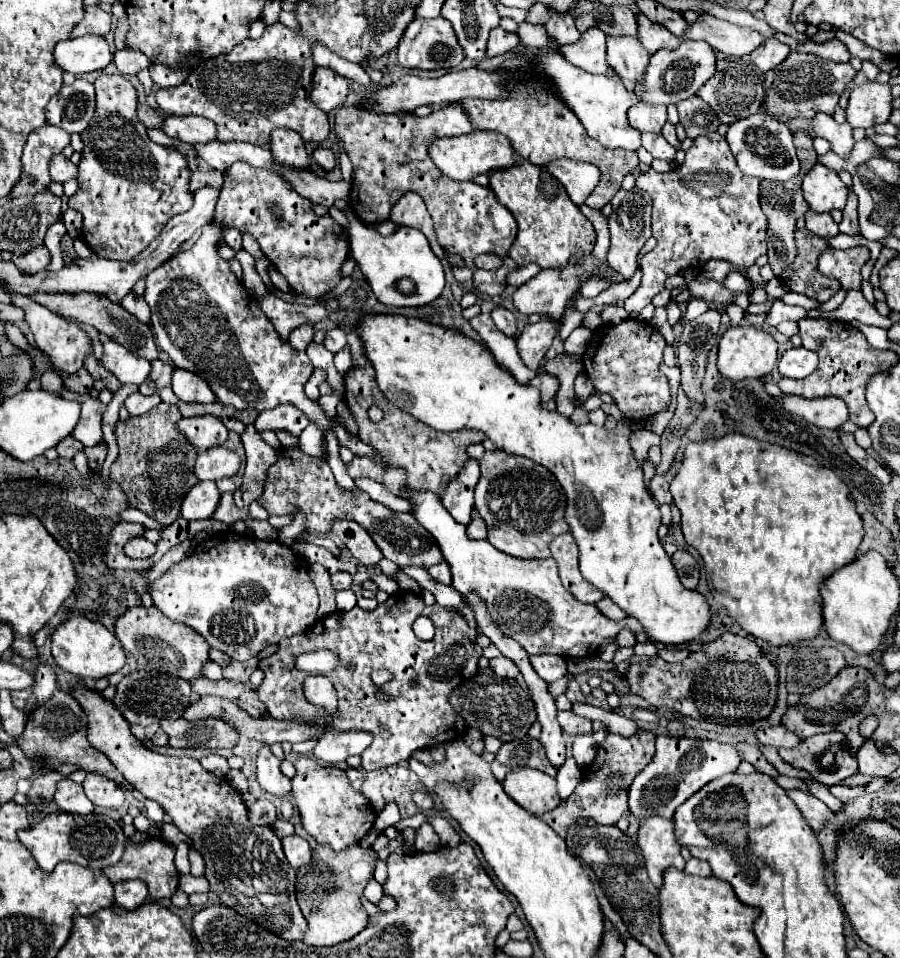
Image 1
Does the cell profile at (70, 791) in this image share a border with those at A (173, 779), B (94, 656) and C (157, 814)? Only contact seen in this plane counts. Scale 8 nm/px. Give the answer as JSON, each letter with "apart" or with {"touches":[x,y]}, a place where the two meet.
{"A":"apart","B":"apart","C":"apart"}

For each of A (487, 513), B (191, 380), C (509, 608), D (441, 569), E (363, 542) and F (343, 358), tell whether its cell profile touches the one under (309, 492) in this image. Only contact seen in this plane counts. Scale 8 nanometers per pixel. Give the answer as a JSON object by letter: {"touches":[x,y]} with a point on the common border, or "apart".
{"A":"apart","B":"apart","C":{"touches":[429,533]},"D":{"touches":[435,564]},"E":{"touches":[363,529]},"F":"apart"}

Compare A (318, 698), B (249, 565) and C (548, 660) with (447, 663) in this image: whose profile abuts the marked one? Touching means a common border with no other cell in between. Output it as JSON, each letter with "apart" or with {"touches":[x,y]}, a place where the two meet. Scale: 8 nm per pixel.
{"A":{"touches":[306,697]},"B":{"touches":[299,633]},"C":"apart"}

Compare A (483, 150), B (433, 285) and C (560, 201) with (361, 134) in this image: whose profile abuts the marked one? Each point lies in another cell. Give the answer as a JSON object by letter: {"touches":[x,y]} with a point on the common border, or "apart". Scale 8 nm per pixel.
{"A":{"touches":[435,163]},"B":{"touches":[358,217]},"C":{"touches":[515,221]}}

